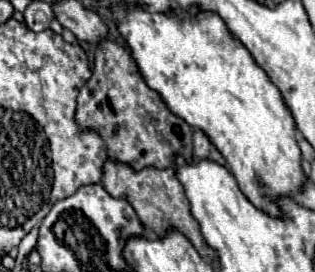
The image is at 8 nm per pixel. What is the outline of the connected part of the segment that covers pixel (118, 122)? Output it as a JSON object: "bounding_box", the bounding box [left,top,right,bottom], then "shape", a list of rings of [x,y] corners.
{"bounding_box":[77,39,193,169],"shape":[[[111,39],[97,43],[93,75],[77,97],[77,121],[103,137],[109,157],[127,161],[133,169],[143,169],[147,165],[165,169],[173,165],[175,155],[183,155],[187,161],[193,159],[193,129],[163,105],[159,93],[139,77],[127,49]]]}

